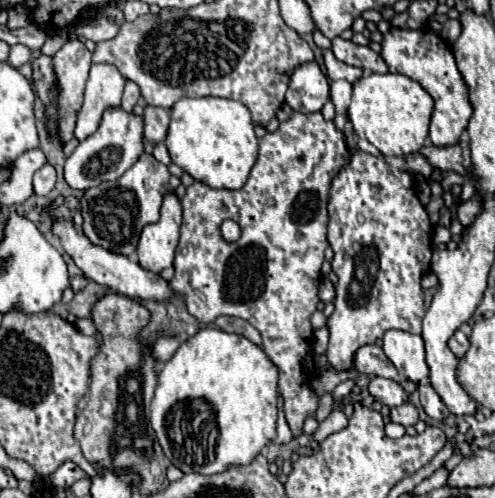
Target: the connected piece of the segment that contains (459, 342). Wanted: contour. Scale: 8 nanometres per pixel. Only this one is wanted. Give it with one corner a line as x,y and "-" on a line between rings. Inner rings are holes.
458,330
458,332
450,338
448,346
450,346
450,350
456,354
456,358
462,358
462,356
468,352
468,348
470,348
470,340
468,340
468,336
466,336
462,330

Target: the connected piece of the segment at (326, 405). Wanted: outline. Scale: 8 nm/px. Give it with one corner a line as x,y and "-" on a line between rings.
330,393
320,397
318,408
316,410
316,419
320,423
328,417
328,414
333,410
334,398

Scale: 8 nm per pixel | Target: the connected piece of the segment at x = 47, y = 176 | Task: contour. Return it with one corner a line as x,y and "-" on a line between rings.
44,164
36,174
34,174
34,180
32,180
32,188
34,188
34,194
36,196
46,196
56,184
56,170
50,166
50,164

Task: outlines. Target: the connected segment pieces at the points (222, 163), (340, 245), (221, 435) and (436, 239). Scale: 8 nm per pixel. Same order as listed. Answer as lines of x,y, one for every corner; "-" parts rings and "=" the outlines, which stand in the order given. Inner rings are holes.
226,98
178,100
172,108
166,146
174,164
210,188
242,188
258,158
258,138
248,108
=
352,150
346,168
332,180
330,202
328,202
328,242
334,248
332,270
338,276
336,284
336,310
328,318
330,344
326,350
328,364
332,370
348,372
354,370
356,348
374,344
384,336
386,330
398,328
412,334
422,332
424,318
424,292
420,280
430,270
432,224
414,190
414,176
390,168
382,156
=
206,326
182,342
176,354
158,372
158,386
152,400
152,428
166,458
184,474
218,474
232,466
250,464
276,436
278,370
262,348
244,336
=
435,225
432,232
432,241
434,244
447,244
452,240
452,233
445,227

